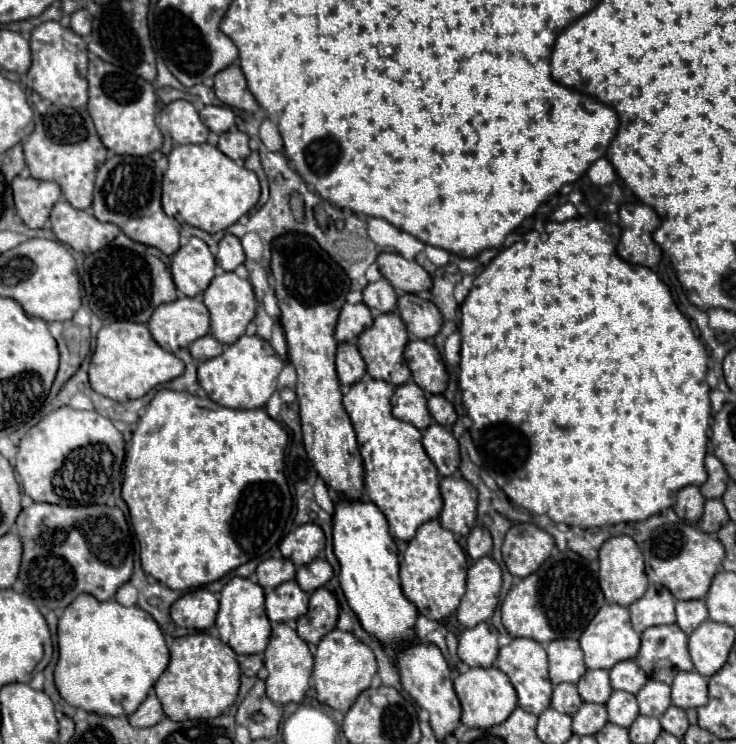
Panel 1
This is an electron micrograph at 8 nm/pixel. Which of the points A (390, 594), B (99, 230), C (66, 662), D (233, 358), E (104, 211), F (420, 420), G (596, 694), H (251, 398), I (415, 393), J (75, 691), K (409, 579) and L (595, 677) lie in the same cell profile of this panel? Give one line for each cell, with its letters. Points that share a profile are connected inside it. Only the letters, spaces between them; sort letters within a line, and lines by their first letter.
A
B
C J
D H
E
F I
G L
K

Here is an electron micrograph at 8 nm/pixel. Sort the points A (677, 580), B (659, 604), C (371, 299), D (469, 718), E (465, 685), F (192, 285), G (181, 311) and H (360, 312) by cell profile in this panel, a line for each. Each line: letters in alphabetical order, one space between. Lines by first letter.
A
B
C
D E
F
G
H

